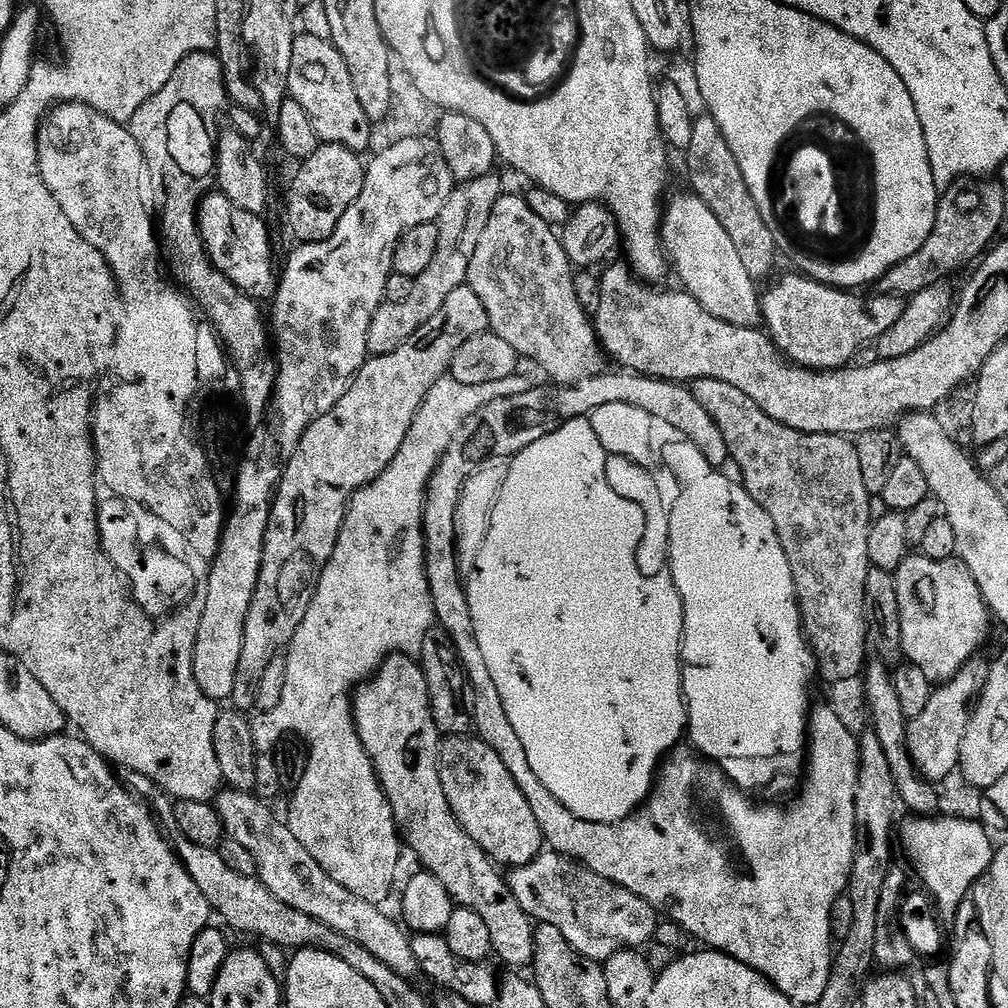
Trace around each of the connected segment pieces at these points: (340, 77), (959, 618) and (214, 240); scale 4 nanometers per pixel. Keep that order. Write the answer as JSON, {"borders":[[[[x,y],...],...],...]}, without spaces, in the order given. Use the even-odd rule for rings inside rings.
{"borders":[[[[297,35],[292,44],[288,94],[305,112],[308,126],[312,128],[317,141],[341,144],[357,154],[369,147],[373,123],[368,120],[358,102],[350,71],[347,70],[342,54],[324,36]]],[[[923,554],[909,555],[894,572],[898,610],[901,612],[901,646],[907,663],[926,674],[933,686],[949,681],[968,660],[979,653],[988,636],[990,613],[976,585],[974,574],[959,559],[931,560]]],[[[208,194],[200,202],[198,209],[198,236],[204,239],[204,248],[207,259],[211,260],[213,268],[225,276],[230,282],[234,282],[236,288],[242,289],[251,300],[268,302],[276,295],[278,283],[278,264],[272,261],[272,236],[268,228],[263,224],[261,217],[254,213],[242,210],[223,194]]]]}

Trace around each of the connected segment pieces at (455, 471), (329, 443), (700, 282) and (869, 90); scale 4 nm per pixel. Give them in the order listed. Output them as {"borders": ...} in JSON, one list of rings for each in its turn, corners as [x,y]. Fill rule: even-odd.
{"borders":[[[[602,372],[599,376],[592,376],[590,379],[582,379],[569,385],[540,386],[538,384],[524,394],[513,396],[514,402],[510,404],[510,412],[508,412],[508,408],[504,408],[504,404],[496,404],[494,414],[492,414],[492,410],[490,410],[490,414],[488,412],[481,414],[480,411],[476,411],[471,416],[472,422],[464,420],[468,426],[462,426],[457,434],[454,434],[449,449],[446,450],[446,454],[441,456],[439,466],[436,468],[435,474],[431,476],[424,492],[423,539],[424,544],[430,547],[431,558],[430,567],[425,570],[425,580],[443,579],[444,569],[447,567],[446,553],[450,553],[450,547],[457,541],[456,514],[461,494],[464,491],[464,478],[474,468],[474,464],[484,456],[492,436],[504,438],[504,430],[508,430],[508,420],[512,416],[520,414],[518,418],[514,418],[516,420],[514,430],[510,424],[512,448],[518,448],[526,442],[534,442],[540,438],[540,428],[536,428],[536,426],[528,428],[528,422],[524,422],[520,410],[538,410],[540,414],[546,413],[561,421],[568,421],[573,418],[589,417],[604,404],[624,402],[629,406],[638,406],[640,410],[648,412],[655,421],[667,424],[668,428],[676,424],[678,429],[686,430],[692,436],[697,451],[704,456],[705,463],[709,467],[718,470],[722,468],[722,465],[729,463],[728,447],[722,432],[710,418],[710,414],[703,410],[701,403],[696,398],[690,398],[692,391],[689,387],[672,380],[642,376],[640,373],[617,373]]],[[[465,286],[454,290],[454,294],[446,298],[442,310],[438,310],[438,314],[434,314],[434,318],[430,318],[430,322],[419,328],[405,344],[398,346],[398,350],[369,359],[356,373],[356,379],[345,396],[330,411],[322,414],[322,418],[315,420],[306,430],[306,434],[302,434],[302,442],[298,442],[294,458],[290,458],[274,489],[268,522],[262,532],[262,566],[258,574],[258,586],[246,614],[242,658],[238,658],[238,674],[230,697],[233,709],[244,714],[255,709],[256,691],[262,682],[262,676],[268,671],[270,662],[287,649],[298,626],[302,626],[306,618],[306,610],[310,606],[322,570],[334,554],[334,546],[340,537],[344,516],[352,503],[353,494],[388,471],[390,462],[394,462],[398,450],[402,450],[402,442],[406,442],[406,434],[410,430],[414,414],[422,406],[426,394],[430,394],[432,387],[449,375],[454,354],[458,354],[462,342],[476,335],[487,322],[486,310],[472,288]]],[[[685,190],[680,192],[672,201],[667,201],[662,212],[660,222],[660,239],[664,242],[664,251],[667,255],[671,271],[676,272],[676,276],[681,280],[683,291],[694,297],[714,318],[722,322],[730,322],[739,328],[756,328],[762,320],[762,296],[756,288],[757,281],[752,279],[751,274],[746,270],[746,265],[742,262],[742,257],[734,247],[734,242],[730,242],[730,234],[722,227],[722,222],[714,218],[714,210],[702,202],[702,198]]],[[[865,43],[860,46],[860,56],[852,52],[852,56],[844,56],[844,60],[840,60],[840,56],[832,56],[832,60],[828,60],[828,88],[800,88],[800,92],[804,92],[804,96],[796,96],[796,100],[800,100],[800,116],[804,116],[804,120],[796,120],[796,124],[784,132],[784,140],[776,144],[776,152],[772,152],[772,164],[768,164],[768,204],[756,205],[774,237],[777,251],[798,267],[795,269],[809,280],[817,280],[829,288],[860,290],[863,284],[872,284],[883,276],[885,279],[892,269],[911,261],[912,255],[920,249],[922,242],[926,242],[926,238],[930,238],[936,225],[938,185],[930,166],[922,122],[918,122],[918,110],[914,110],[910,90],[906,90],[906,82],[902,82],[898,70],[894,70],[894,66],[890,66],[882,54]]]]}

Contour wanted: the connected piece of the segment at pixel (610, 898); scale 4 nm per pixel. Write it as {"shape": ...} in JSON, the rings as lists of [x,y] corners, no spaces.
{"shape":[[[541,854],[520,869],[524,871],[524,896],[518,898],[518,906],[522,906],[522,910],[533,921],[558,926],[566,942],[570,942],[570,946],[574,946],[574,950],[578,950],[586,958],[603,962],[616,952],[643,949],[653,939],[651,936],[656,932],[658,913],[651,904],[647,904],[630,890],[621,888],[618,884],[597,882],[595,879],[584,880],[585,873],[576,872],[577,865],[571,859],[557,858],[552,854]]]}

